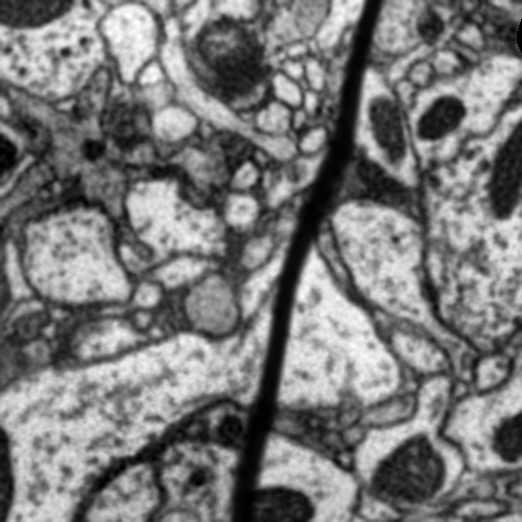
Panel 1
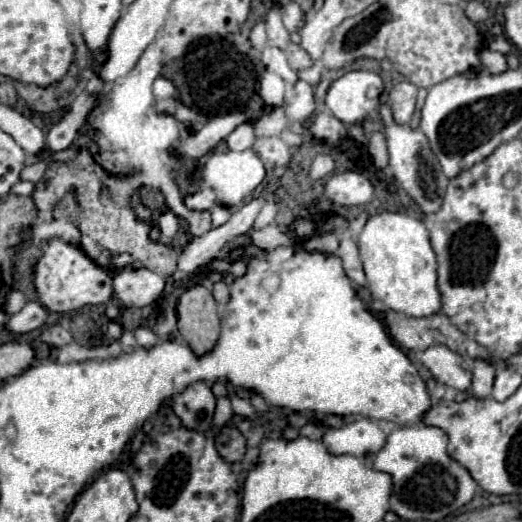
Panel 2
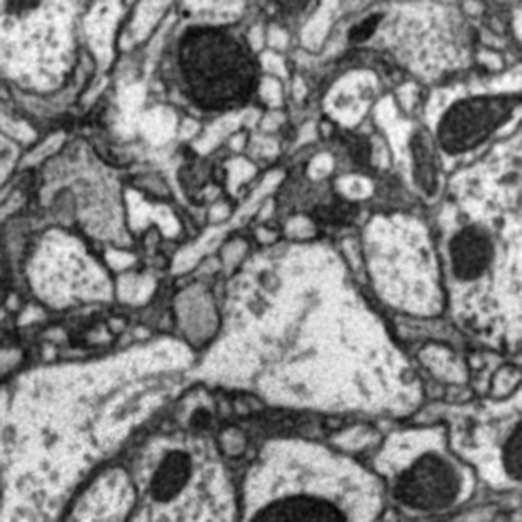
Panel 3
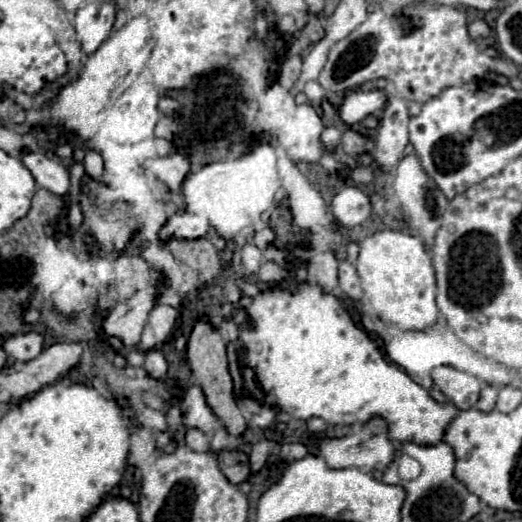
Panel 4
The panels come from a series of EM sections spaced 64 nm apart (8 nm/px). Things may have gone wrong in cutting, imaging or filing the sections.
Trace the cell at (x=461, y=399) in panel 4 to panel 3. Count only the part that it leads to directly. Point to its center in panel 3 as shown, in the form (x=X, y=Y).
(x=446, y=365)

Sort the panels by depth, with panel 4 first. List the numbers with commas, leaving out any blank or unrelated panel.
4, 2, 3, 1

